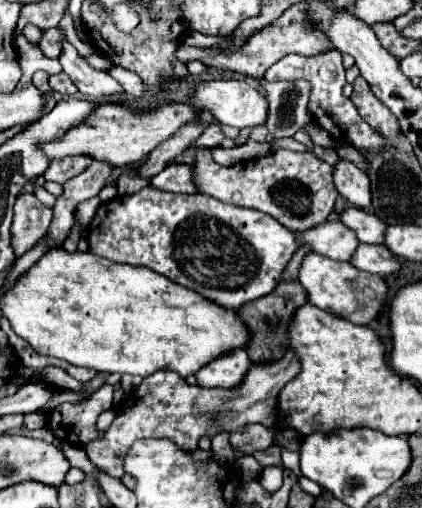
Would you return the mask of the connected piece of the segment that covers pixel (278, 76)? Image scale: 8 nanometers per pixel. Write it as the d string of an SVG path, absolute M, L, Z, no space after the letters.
M328 51L322 55L314 57L302 57L302 55L286 55L278 63L274 63L266 75L268 81L296 81L296 79L306 79L312 83L312 93L310 93L310 103L308 109L318 121L320 127L330 131L340 143L358 147L358 149L368 149L368 151L382 151L386 145L386 139L380 137L364 119L360 119L354 103L342 95L344 87L344 67L342 67L342 53L340 51Z

